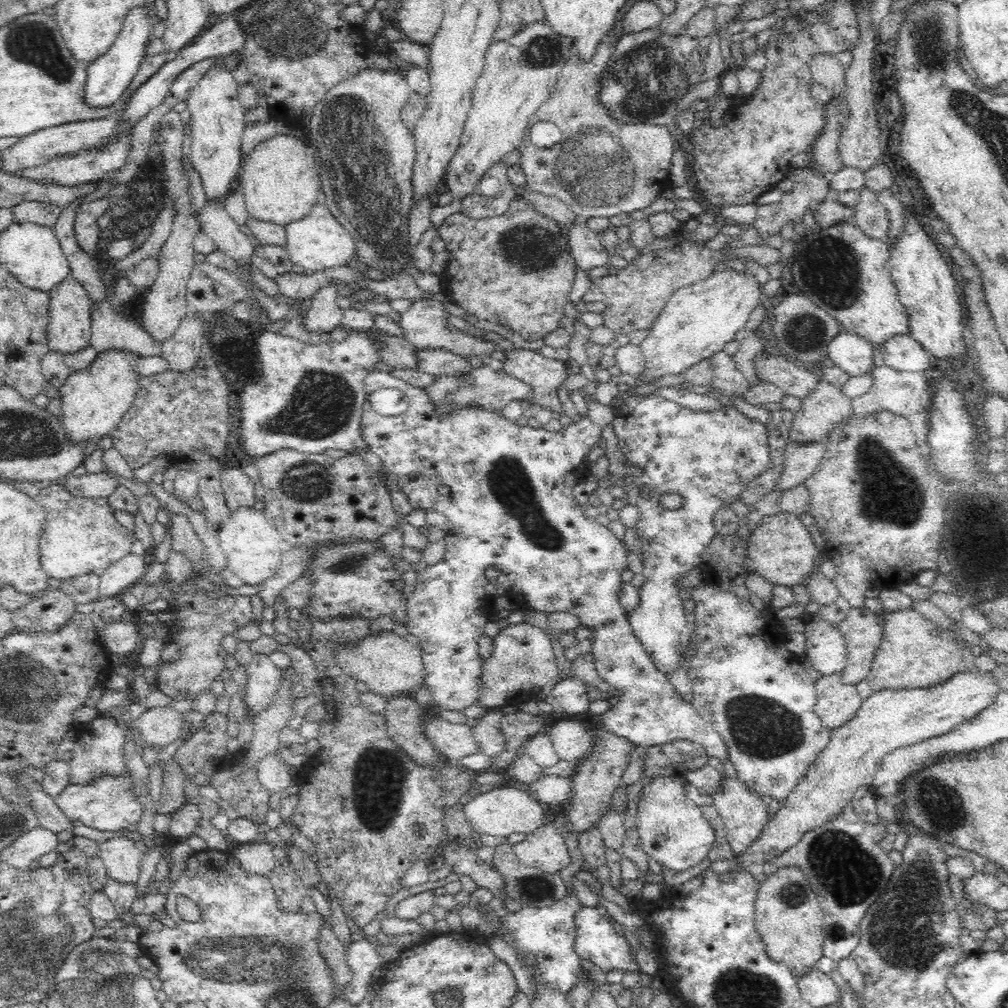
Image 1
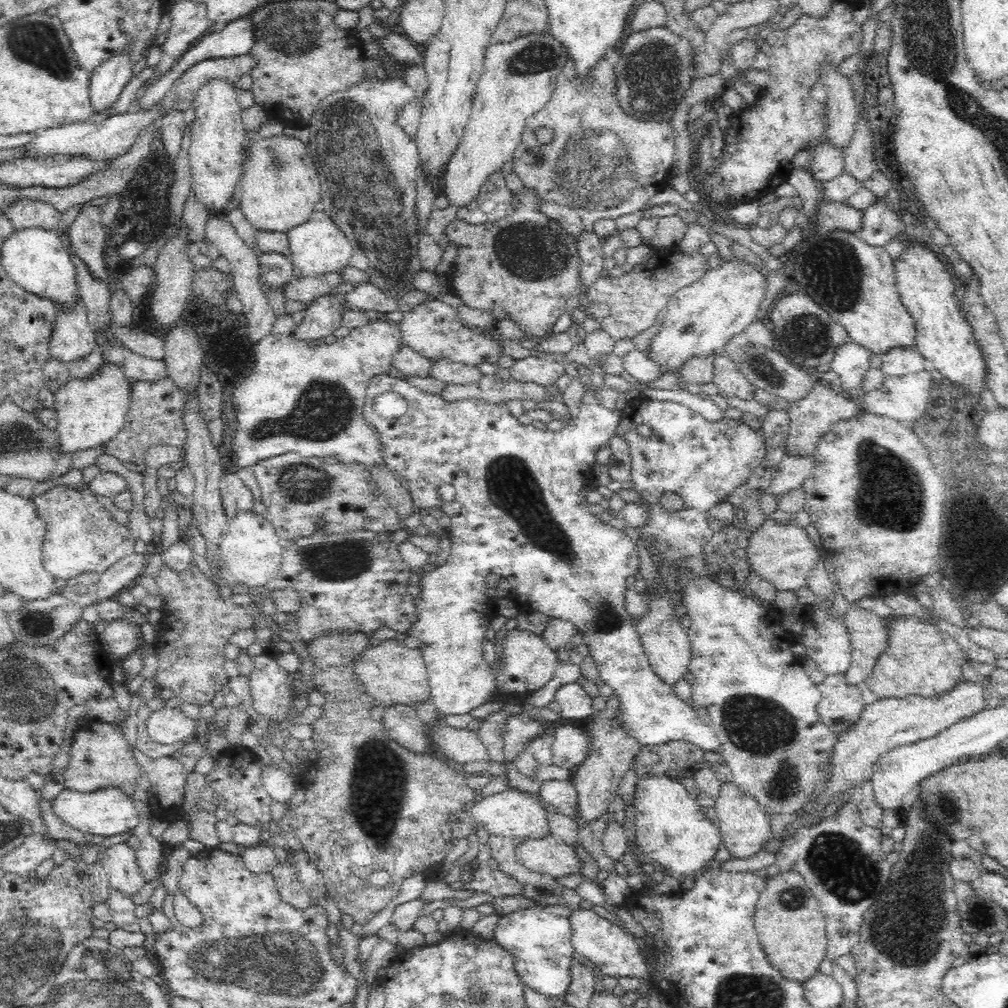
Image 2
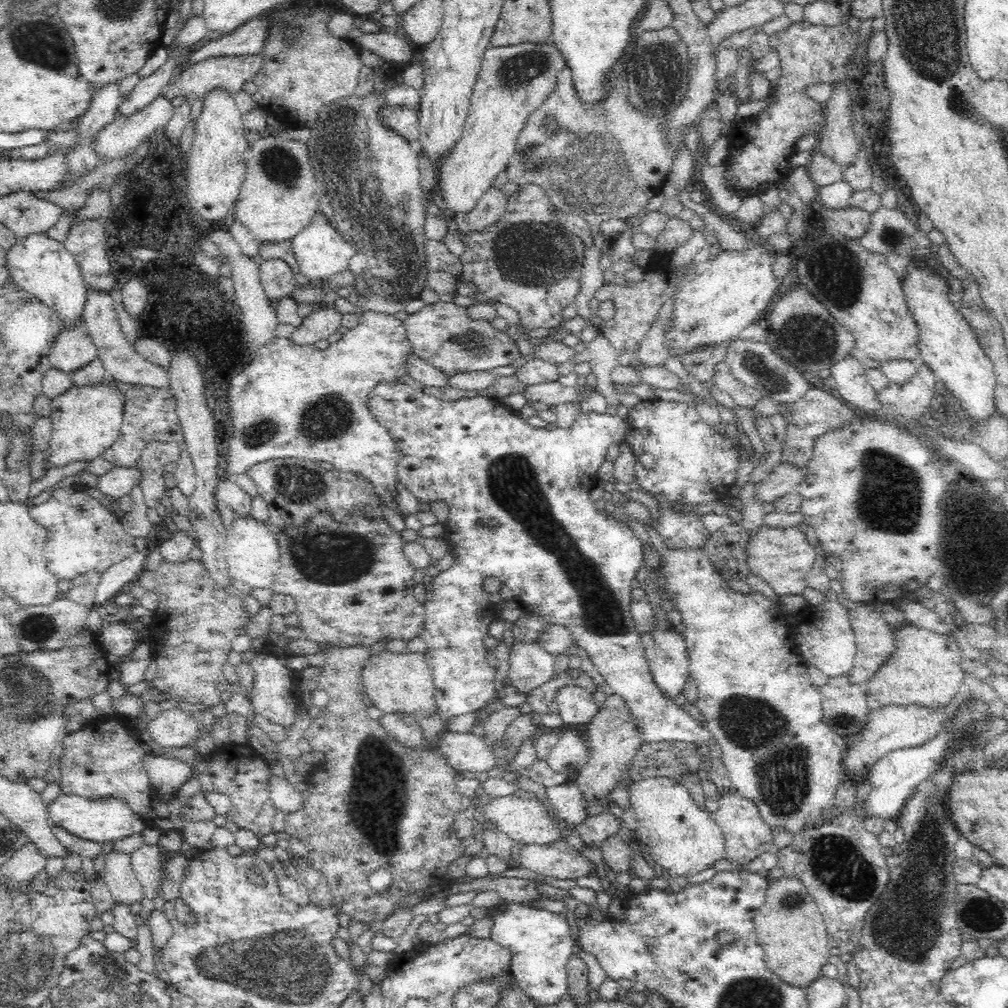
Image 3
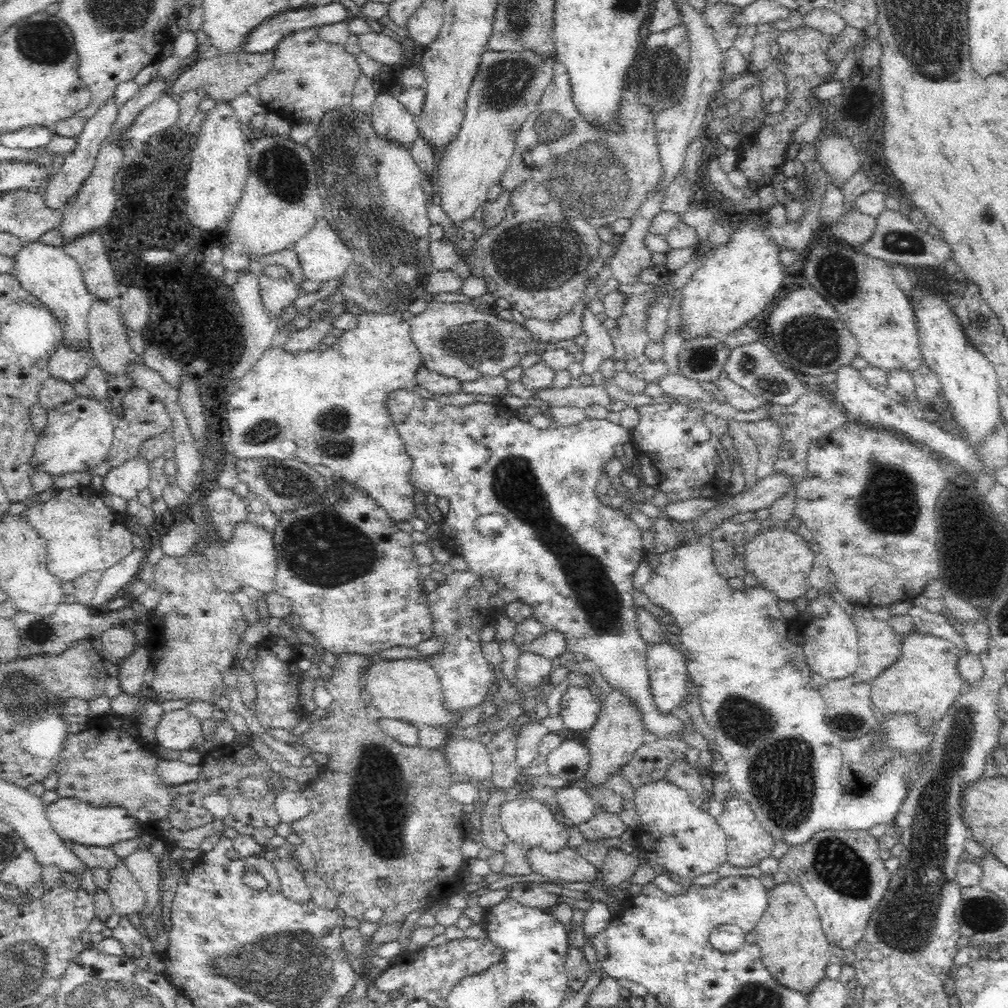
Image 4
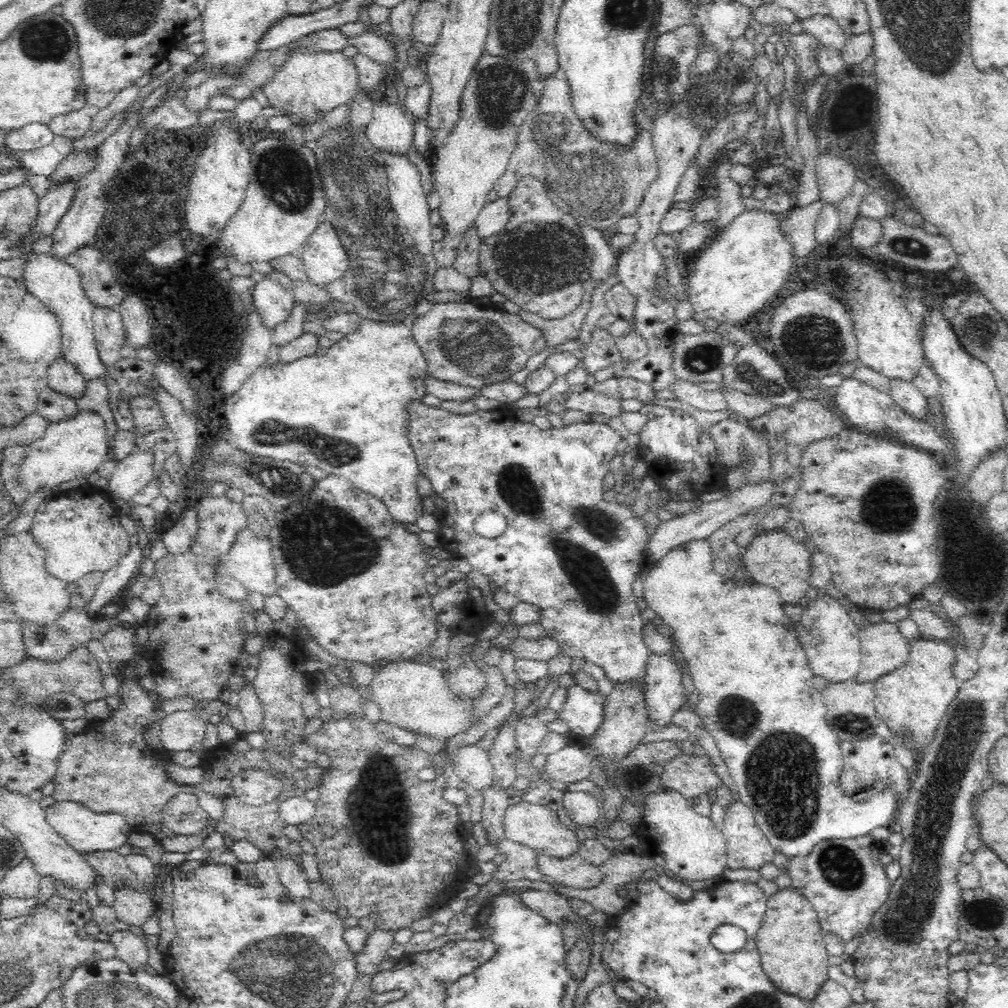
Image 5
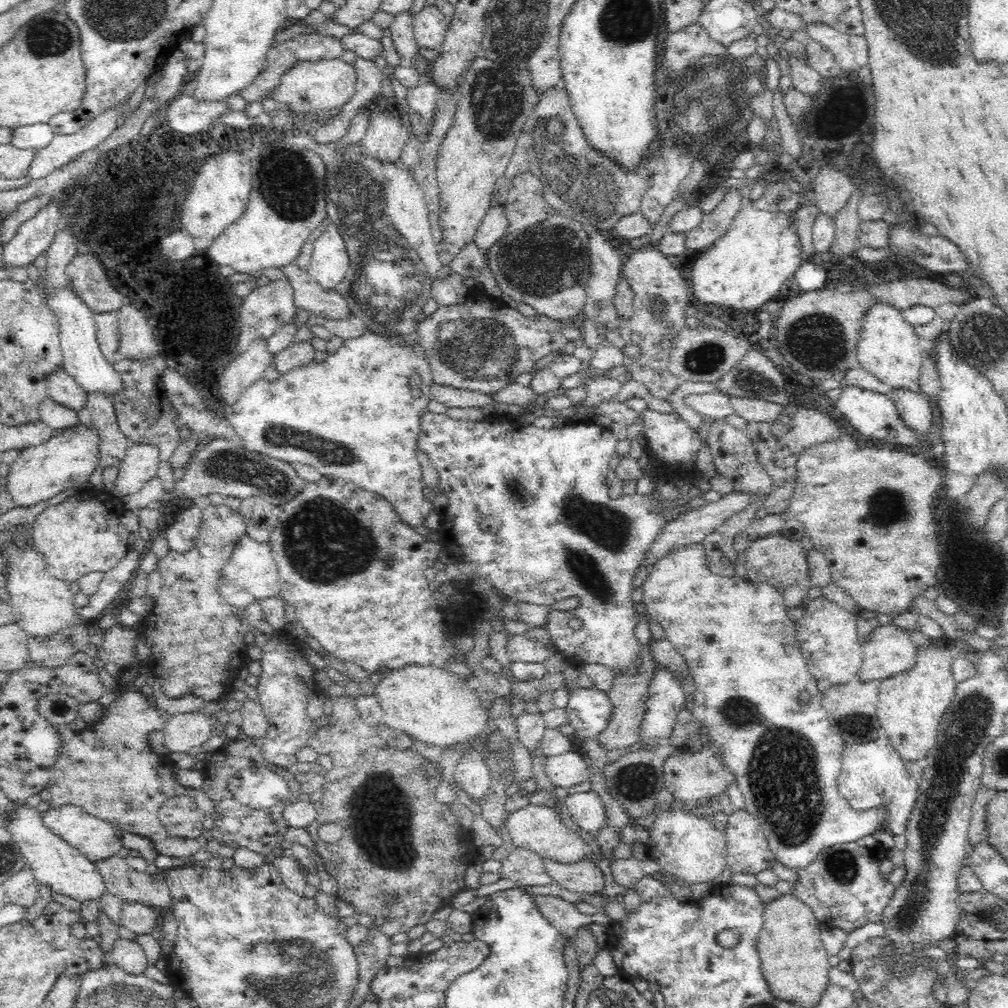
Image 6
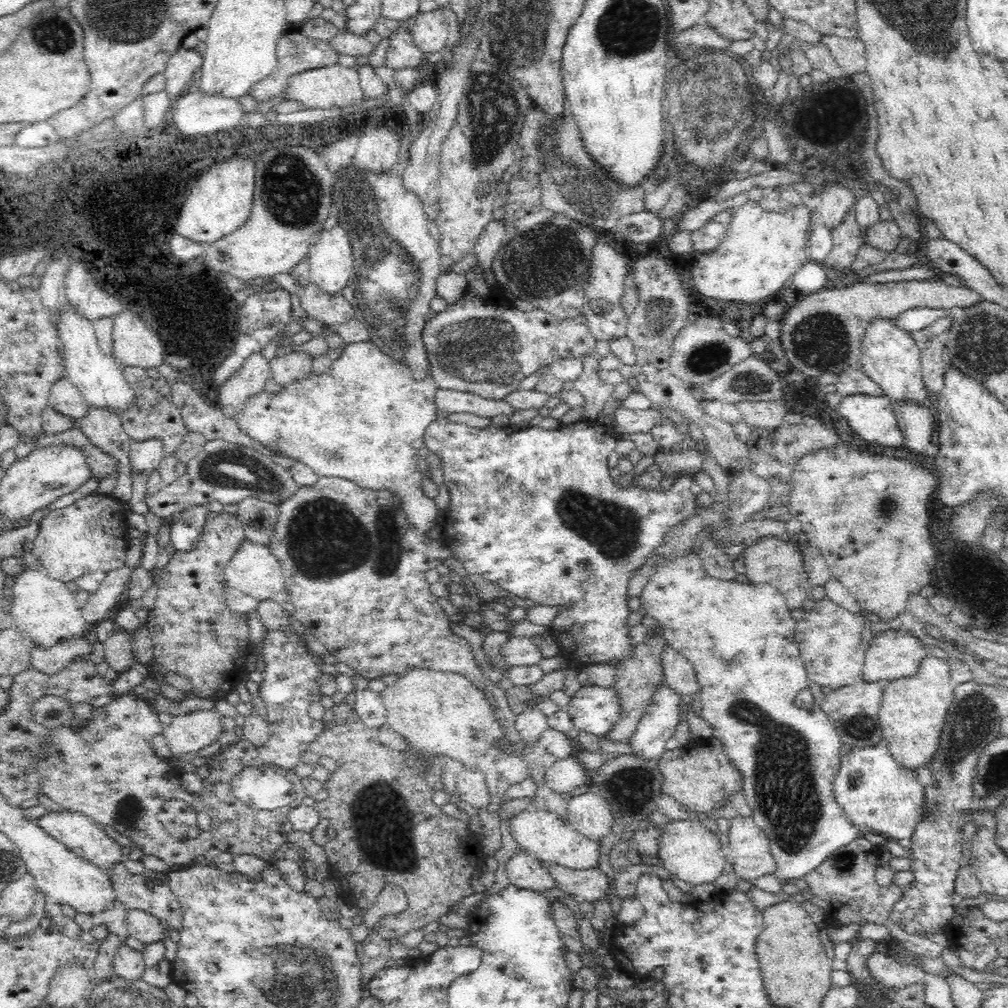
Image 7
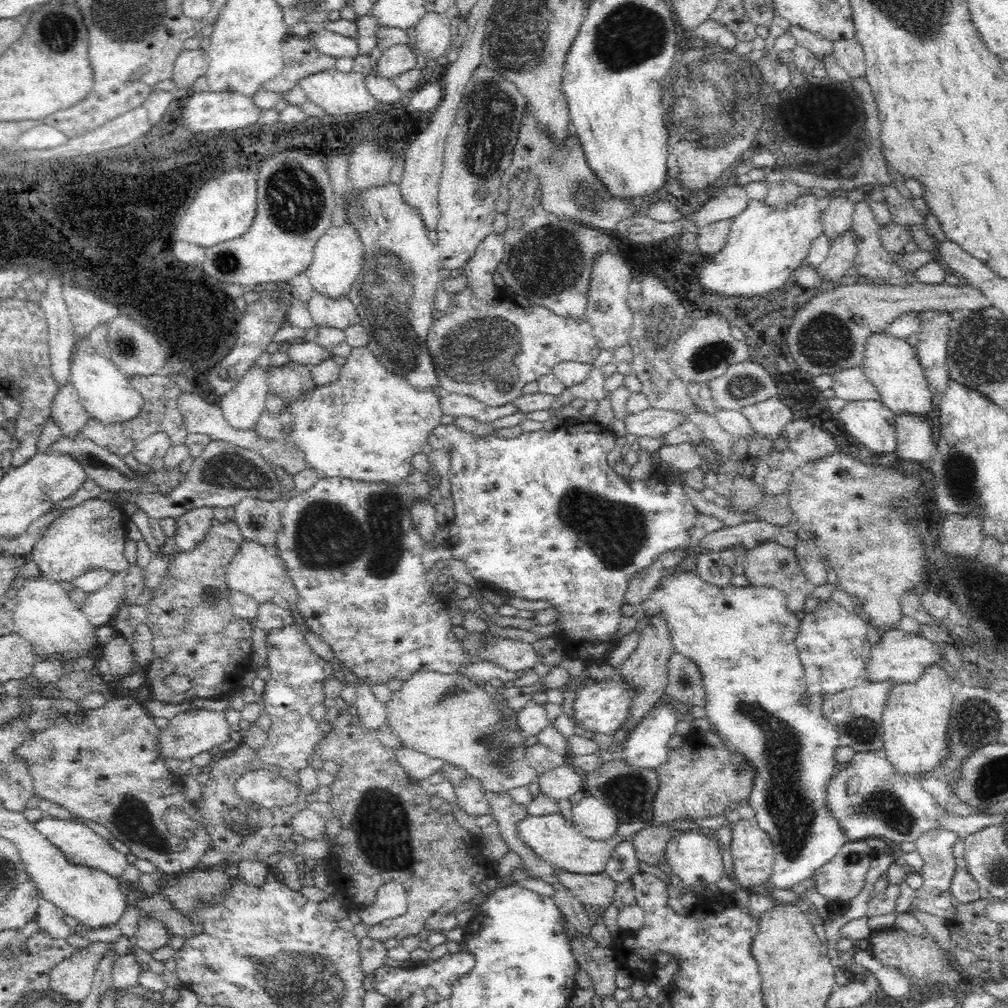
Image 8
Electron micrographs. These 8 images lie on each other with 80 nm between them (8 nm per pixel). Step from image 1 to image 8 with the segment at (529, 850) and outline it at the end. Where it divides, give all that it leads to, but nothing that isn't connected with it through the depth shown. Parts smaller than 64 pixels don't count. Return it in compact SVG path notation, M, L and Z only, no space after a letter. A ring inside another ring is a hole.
M557 868L555 873L559 882L587 908L596 911L608 908L615 898L617 882L605 871L583 875Z

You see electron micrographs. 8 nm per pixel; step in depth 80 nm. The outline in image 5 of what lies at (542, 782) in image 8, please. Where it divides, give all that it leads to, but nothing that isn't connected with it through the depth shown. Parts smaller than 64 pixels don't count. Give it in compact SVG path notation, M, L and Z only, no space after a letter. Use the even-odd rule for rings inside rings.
M568 744L560 752L547 757L545 772L550 779L569 785L572 782L580 782L590 775L592 761L588 750L578 748L576 744Z

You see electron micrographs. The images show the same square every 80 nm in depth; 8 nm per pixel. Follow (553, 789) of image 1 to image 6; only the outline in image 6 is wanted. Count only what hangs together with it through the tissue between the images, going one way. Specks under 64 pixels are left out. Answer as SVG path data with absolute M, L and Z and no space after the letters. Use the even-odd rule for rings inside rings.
M591 790L569 794L562 801L568 808L572 821L596 839L596 834L606 824L606 809L601 798Z

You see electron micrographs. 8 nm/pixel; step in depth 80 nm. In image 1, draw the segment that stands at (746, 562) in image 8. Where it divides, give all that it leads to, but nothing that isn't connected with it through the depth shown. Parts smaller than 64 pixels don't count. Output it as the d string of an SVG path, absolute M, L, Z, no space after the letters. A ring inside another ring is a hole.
M780 512L764 516L754 530L746 532L748 561L754 572L774 585L793 587L802 584L809 572L819 564L820 553L800 515Z

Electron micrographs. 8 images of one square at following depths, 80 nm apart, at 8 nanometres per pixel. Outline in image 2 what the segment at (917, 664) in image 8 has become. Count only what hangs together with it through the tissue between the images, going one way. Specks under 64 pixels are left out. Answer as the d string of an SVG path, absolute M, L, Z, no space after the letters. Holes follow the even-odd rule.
M851 606L843 616L851 640L851 663L846 669L846 683L859 685L874 670L882 651L887 648L888 620L873 611Z

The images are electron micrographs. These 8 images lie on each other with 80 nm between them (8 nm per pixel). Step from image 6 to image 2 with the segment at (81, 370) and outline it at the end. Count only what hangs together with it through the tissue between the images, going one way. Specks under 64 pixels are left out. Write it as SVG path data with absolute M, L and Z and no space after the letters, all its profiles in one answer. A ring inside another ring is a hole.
M26 228L12 232L2 244L1 263L5 272L25 291L46 297L56 306L73 307L80 300L80 289L76 281L76 269L66 245L62 243L54 230Z

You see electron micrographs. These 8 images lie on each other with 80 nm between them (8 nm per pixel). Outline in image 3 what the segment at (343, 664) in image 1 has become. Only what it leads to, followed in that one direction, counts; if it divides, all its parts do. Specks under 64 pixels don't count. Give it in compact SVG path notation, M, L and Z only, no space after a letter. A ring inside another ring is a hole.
M384 649L379 654L370 655L361 672L362 693L372 701L372 706L383 714L404 712L417 719L440 714L434 697L434 679L425 656L422 653L394 653Z

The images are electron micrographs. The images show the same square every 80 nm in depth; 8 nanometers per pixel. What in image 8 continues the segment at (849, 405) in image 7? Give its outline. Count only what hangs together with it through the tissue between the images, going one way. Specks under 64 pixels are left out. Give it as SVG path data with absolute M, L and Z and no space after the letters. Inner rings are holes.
M881 400L846 401L835 417L849 434L873 452L895 452L898 444L895 416Z

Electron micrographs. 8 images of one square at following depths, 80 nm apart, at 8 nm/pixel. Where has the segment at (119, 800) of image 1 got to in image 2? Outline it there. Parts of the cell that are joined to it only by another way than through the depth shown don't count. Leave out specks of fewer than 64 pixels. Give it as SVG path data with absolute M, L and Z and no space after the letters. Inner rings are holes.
M118 787L96 789L94 792L76 792L64 789L53 801L52 811L83 834L115 837L133 831L139 824L134 801Z

